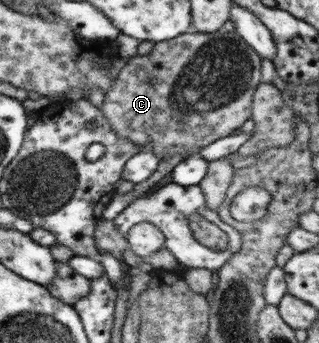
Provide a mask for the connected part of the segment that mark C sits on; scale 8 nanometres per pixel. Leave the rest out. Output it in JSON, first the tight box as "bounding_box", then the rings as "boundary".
{"bounding_box":[104,28,262,159],"boundary":[[[223,28],[216,32],[201,33],[190,32],[184,35],[178,35],[176,39],[162,41],[152,45],[152,52],[144,56],[135,55],[130,58],[129,62],[120,70],[117,78],[113,82],[113,87],[105,95],[104,115],[112,123],[112,127],[116,129],[118,135],[126,136],[128,140],[132,140],[134,144],[141,146],[142,150],[147,148],[160,159],[169,154],[172,157],[174,154],[182,154],[183,152],[198,153],[201,148],[212,144],[218,138],[224,138],[232,134],[236,128],[240,128],[246,120],[252,118],[251,104],[256,87],[261,83],[262,79],[262,64],[261,56],[236,32],[229,32]]]}

